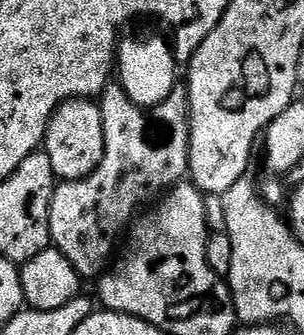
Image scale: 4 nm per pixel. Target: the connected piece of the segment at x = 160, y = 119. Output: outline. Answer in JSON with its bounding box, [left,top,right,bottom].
[50,83,190,279]

